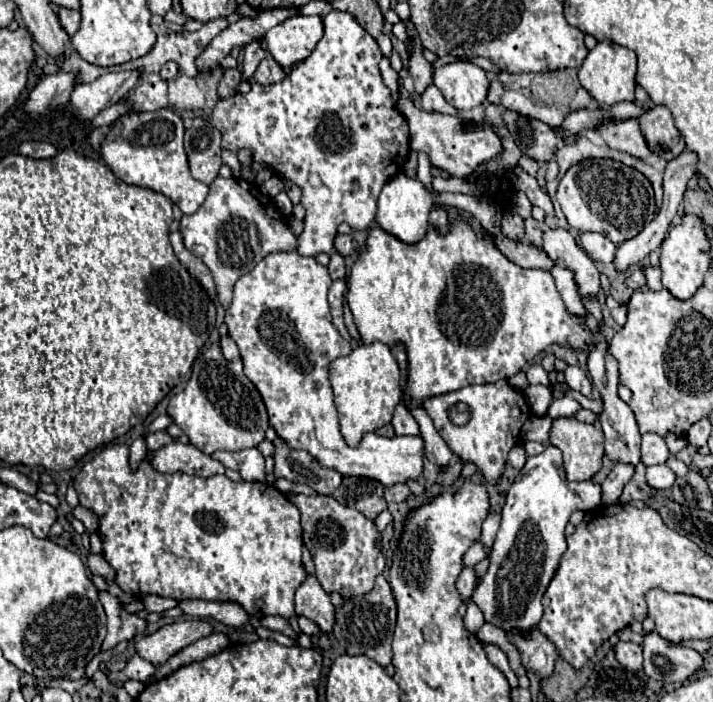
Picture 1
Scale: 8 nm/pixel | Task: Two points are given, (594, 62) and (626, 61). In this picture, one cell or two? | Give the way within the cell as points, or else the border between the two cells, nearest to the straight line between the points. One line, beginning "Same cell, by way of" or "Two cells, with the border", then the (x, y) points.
Same cell, by way of (608, 66)

